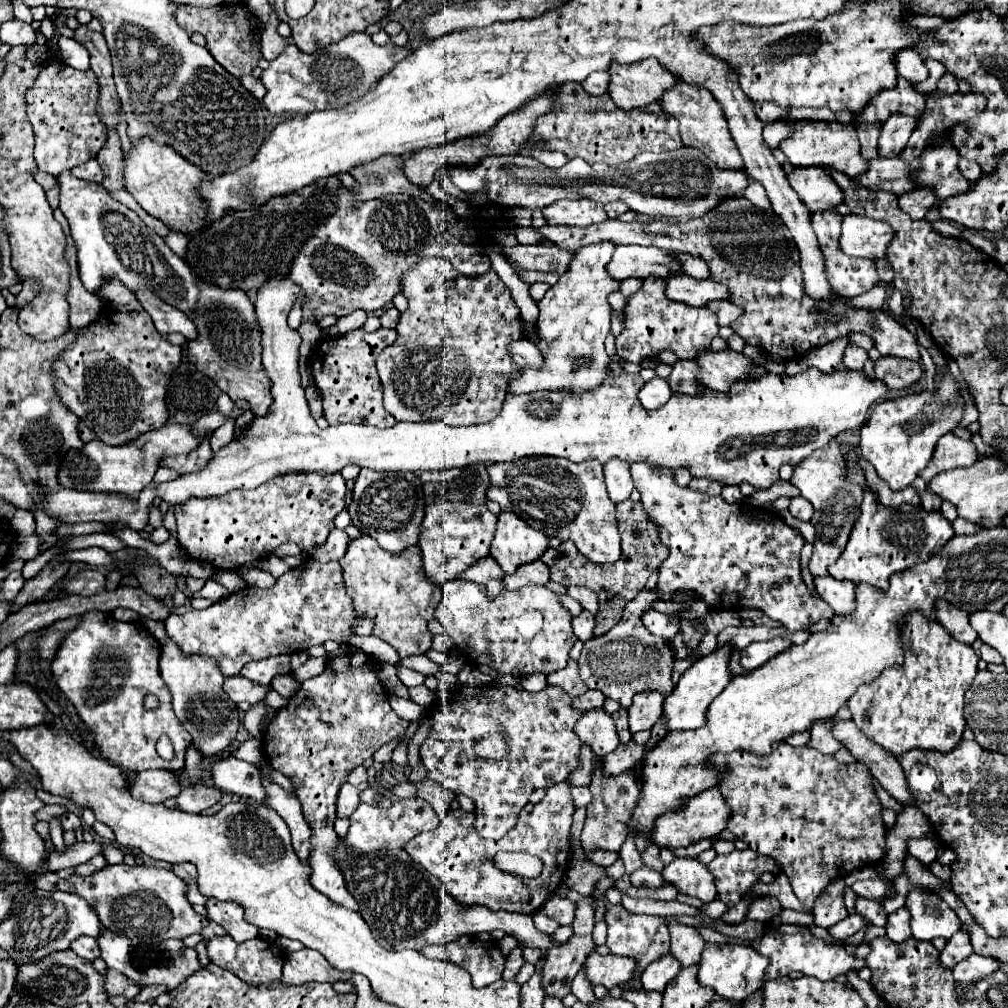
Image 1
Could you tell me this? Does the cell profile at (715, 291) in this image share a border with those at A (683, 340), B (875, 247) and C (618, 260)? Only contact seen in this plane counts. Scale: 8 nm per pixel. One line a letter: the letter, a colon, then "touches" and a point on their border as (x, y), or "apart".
A: touches (680, 301)
B: apart
C: touches (673, 274)

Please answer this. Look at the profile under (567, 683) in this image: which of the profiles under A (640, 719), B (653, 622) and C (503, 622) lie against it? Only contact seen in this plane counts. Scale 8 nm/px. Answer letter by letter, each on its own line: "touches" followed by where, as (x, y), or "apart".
A: apart
B: apart
C: touches (560, 669)

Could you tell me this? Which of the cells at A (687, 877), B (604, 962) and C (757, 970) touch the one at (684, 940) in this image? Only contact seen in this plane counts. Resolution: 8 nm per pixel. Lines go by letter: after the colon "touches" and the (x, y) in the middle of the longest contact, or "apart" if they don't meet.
A: apart
B: apart
C: touches (701, 953)

